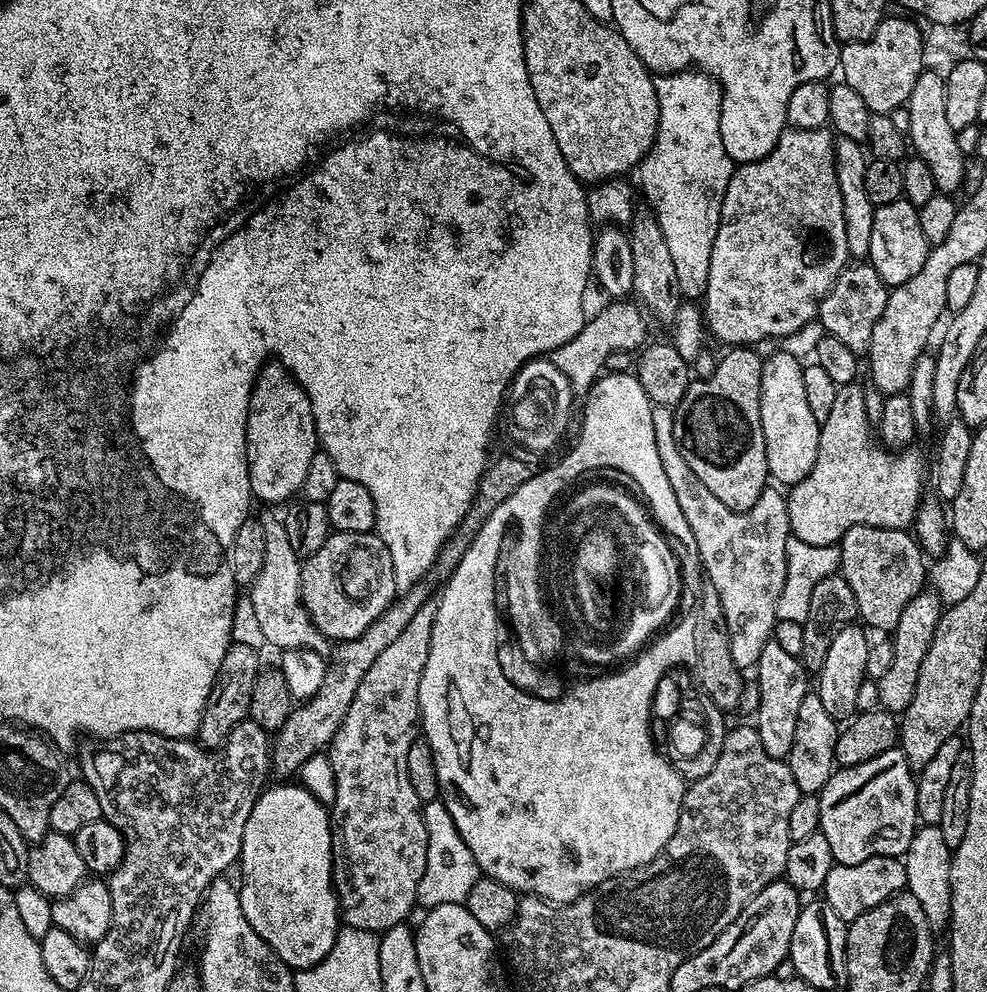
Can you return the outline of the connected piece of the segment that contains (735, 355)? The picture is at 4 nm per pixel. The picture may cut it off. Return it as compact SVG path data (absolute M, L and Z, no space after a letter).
M732 346L721 360L715 361L712 373L701 376L689 383L682 402L674 409L674 438L680 447L686 466L698 474L702 486L735 512L745 512L758 502L765 488L769 487L770 477L766 466L766 442L762 434L762 414L760 413L760 391L762 390L762 370L764 360L752 346Z

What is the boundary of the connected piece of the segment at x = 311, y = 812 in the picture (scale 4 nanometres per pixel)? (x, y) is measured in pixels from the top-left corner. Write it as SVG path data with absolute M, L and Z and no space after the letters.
M292 782L276 783L280 784L274 785L273 788L271 786L265 787L256 797L254 806L250 810L250 818L246 822L246 830L242 834L238 869L240 868L241 874L244 875L244 881L239 881L238 884L240 905L242 906L242 914L246 914L246 922L250 922L250 926L258 934L258 938L262 938L262 942L266 942L270 946L270 950L274 950L274 954L278 954L278 958L282 958L285 966L293 970L313 968L314 965L324 961L326 954L330 954L336 941L336 933L342 927L340 903L336 900L336 887L332 885L332 821L326 805L318 802L318 798L314 798L314 794L310 794L310 790L306 790L303 784L299 782L293 782L293 784L288 784Z

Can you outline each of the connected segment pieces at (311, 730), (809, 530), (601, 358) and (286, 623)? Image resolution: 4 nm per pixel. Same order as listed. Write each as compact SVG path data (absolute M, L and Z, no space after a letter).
M421 582L414 585L409 592L397 595L390 607L384 611L365 632L358 634L358 638L337 643L331 649L326 682L322 682L318 694L314 698L303 701L299 706L293 707L285 724L275 733L272 740L272 767L277 777L288 778L291 774L299 773L302 765L311 756L319 756L332 743L338 726L342 726L342 718L346 718L346 710L350 710L350 702L354 702L354 694L358 694L358 686L362 678L366 678L366 670L374 666L374 658L395 642L398 634L406 630L410 618L418 612L420 607L430 599L427 583Z
M853 382L837 387L830 415L820 425L818 458L814 458L814 470L810 470L802 482L791 485L786 496L791 535L797 536L802 542L810 542L810 546L839 545L850 526L865 524L879 528L907 529L915 521L916 511L920 509L924 460L913 450L895 452L877 443L864 413L864 388L858 385Z
M616 298L608 304L596 317L585 319L582 330L570 338L562 346L555 348L550 354L552 364L572 384L573 393L587 394L592 385L600 379L604 372L604 363L610 354L615 352L631 352L645 347L648 336L649 317L639 303L628 298Z
M261 515L261 524L263 526L263 534L265 535L265 551L266 558L262 562L262 569L259 570L258 576L252 585L248 588L248 597L254 607L257 621L260 629L264 634L264 638L269 647L276 647L276 650L284 651L286 649L308 648L314 649L320 655L327 655L330 650L330 641L327 636L321 634L310 619L304 604L301 602L300 586L301 586L301 557L297 552L291 549L290 538L287 537L286 528L283 521L276 515Z

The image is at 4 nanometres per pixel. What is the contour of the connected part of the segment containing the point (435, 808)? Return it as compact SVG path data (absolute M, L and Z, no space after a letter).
M429 800L423 805L426 822L426 870L422 870L422 882L418 882L417 905L427 910L446 906L447 904L464 904L474 882L482 873L474 862L474 854L470 854L470 846L462 842L462 834L458 834L458 826L454 826L454 818L450 818L450 810L446 810L443 800Z

